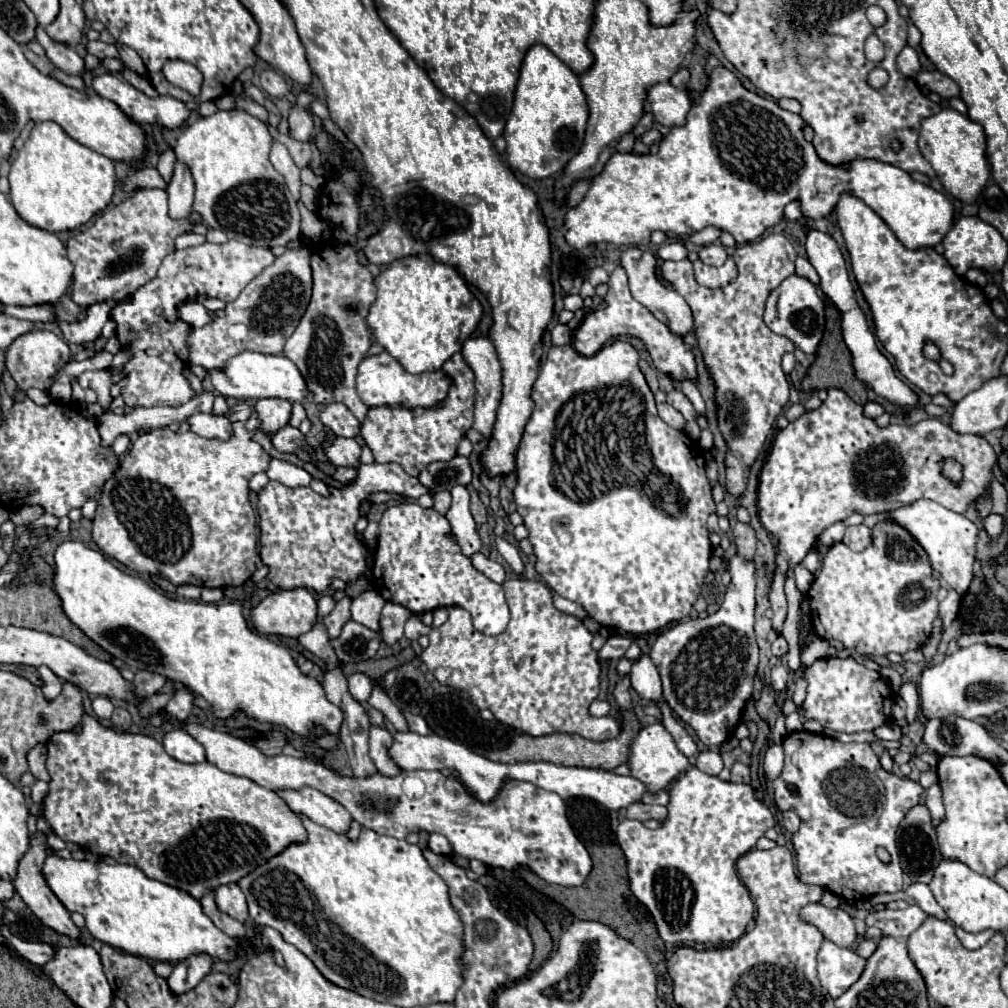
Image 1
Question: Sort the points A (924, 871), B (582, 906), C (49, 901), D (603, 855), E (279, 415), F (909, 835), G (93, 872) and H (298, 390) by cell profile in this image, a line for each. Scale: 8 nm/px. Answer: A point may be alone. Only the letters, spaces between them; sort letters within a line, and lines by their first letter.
A F
B D
C
E
G
H

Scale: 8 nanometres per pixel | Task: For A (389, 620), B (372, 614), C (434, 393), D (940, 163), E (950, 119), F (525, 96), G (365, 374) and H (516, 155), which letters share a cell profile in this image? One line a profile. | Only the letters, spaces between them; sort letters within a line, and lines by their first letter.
A
B
C G
D E
F H

